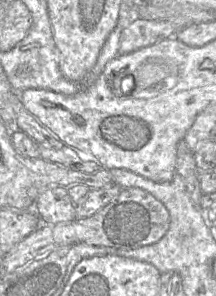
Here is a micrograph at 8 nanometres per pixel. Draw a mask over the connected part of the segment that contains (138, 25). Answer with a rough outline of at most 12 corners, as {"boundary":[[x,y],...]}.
{"boundary":[[136,19],[122,32],[119,55],[156,44],[181,28]]}

